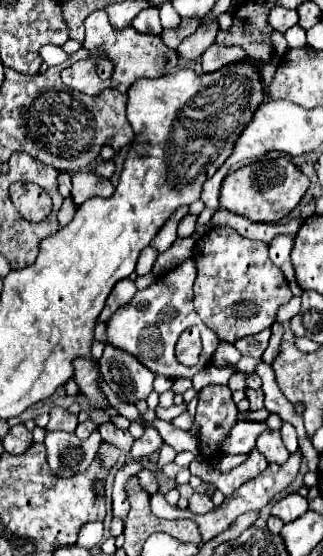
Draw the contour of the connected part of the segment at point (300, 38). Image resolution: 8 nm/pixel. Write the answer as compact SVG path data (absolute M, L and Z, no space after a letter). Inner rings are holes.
M292 26L290 30L286 30L286 40L290 48L300 48L302 44L306 44L306 32L300 26Z

